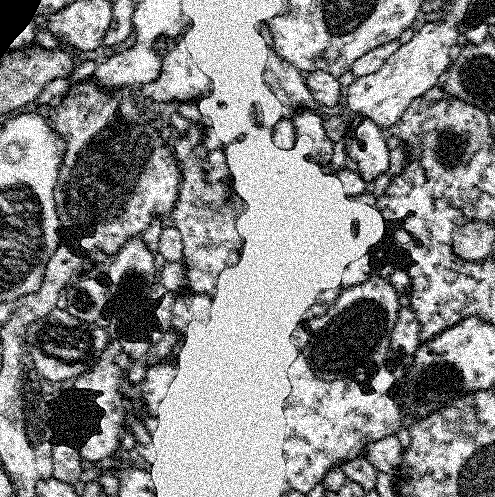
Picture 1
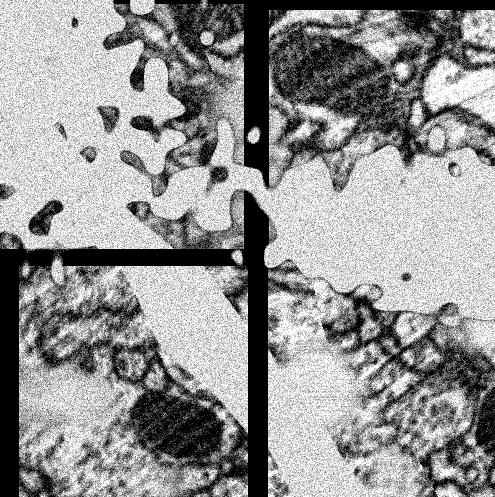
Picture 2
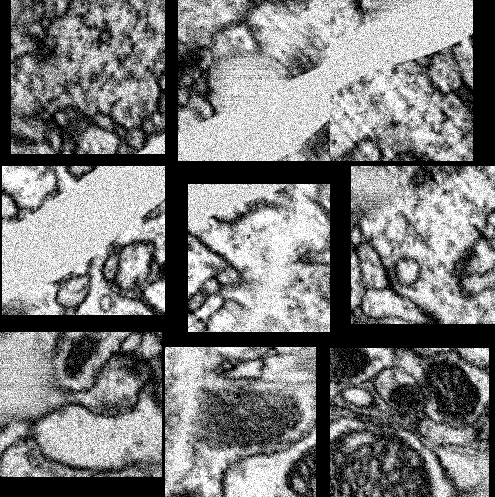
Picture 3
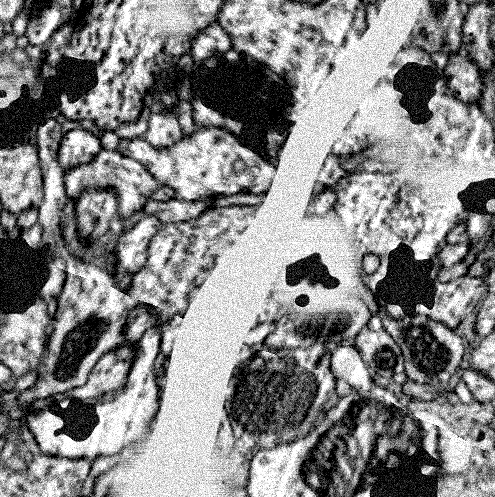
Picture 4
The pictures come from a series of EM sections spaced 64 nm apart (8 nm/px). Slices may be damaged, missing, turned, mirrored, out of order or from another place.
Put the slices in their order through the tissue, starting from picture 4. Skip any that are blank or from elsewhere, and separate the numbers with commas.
4, 3, 2, 1

